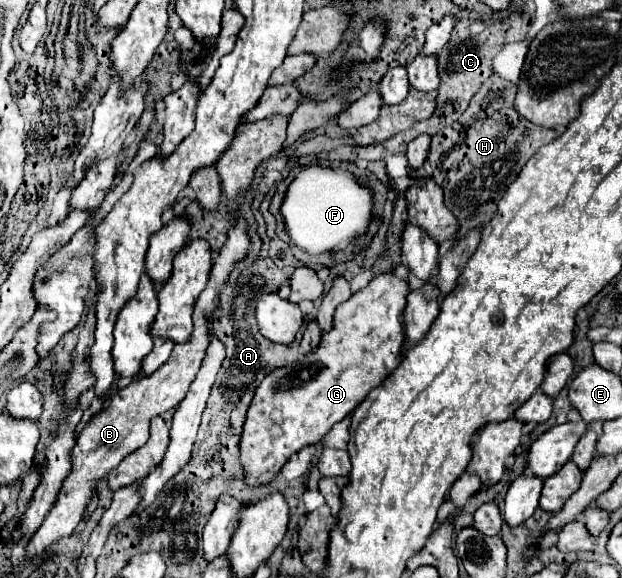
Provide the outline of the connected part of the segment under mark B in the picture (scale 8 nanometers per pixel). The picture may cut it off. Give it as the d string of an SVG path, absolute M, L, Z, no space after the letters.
M243 219L237 221L237 227L233 227L229 231L229 239L223 245L223 249L219 251L219 255L215 257L215 265L211 269L207 287L203 289L203 293L199 295L199 299L195 301L195 311L193 311L193 337L189 343L185 345L175 345L171 351L171 357L167 363L163 363L163 367L159 367L153 375L131 381L127 387L119 389L103 407L103 411L99 411L99 415L95 415L87 427L79 433L77 445L73 447L73 469L71 473L65 477L63 487L59 491L57 497L57 505L49 511L47 519L43 521L43 527L29 539L27 543L27 559L33 559L35 555L41 555L45 551L51 549L53 543L57 543L61 537L69 537L73 533L73 529L77 527L81 515L83 515L83 507L87 507L87 499L91 499L91 493L97 485L97 481L101 477L105 477L111 469L115 469L125 455L137 451L143 443L147 443L147 435L149 435L149 421L151 417L169 411L173 407L177 407L183 401L183 395L187 393L187 387L191 385L191 379L195 379L197 371L199 371L202 361L205 357L205 349L209 343L209 325L207 321L211 319L211 313L215 309L219 291L233 265L245 257L247 249L249 249L249 237L247 237L247 223Z

